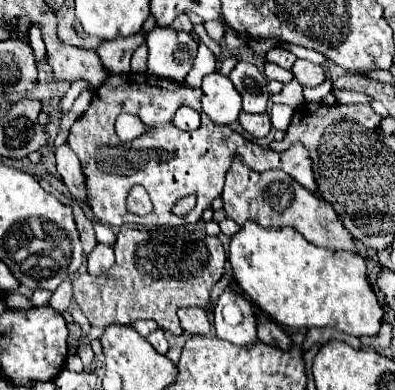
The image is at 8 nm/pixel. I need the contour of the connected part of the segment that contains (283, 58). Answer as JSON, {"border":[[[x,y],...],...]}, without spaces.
{"border":[[[275,48],[275,50],[271,50],[271,52],[267,52],[267,56],[265,56],[269,62],[275,62],[275,64],[279,64],[279,66],[283,66],[283,68],[291,68],[293,66],[293,62],[297,60],[295,58],[295,54],[291,54],[289,50],[283,50],[283,48]]]}

